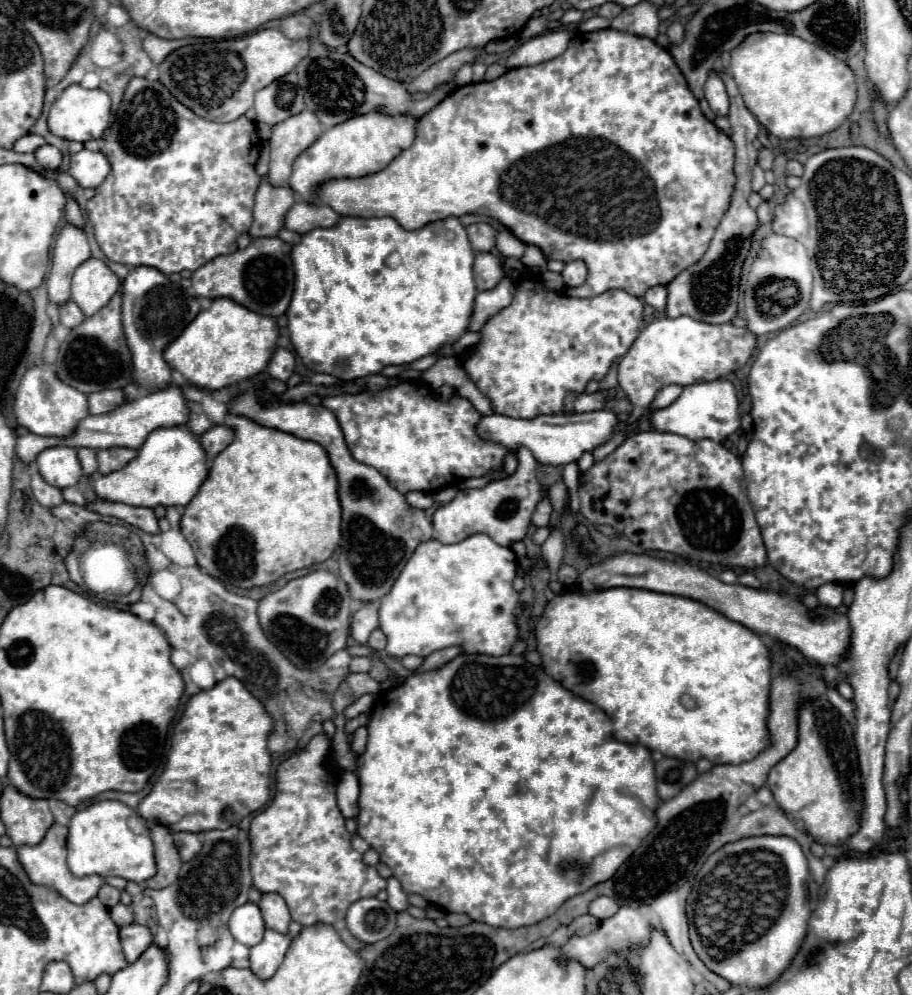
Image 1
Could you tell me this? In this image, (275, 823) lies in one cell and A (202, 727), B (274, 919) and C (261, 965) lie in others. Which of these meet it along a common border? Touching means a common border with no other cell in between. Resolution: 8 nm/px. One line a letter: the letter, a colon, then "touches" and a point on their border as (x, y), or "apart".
A: touches (269, 802)
B: touches (284, 900)
C: touches (298, 922)

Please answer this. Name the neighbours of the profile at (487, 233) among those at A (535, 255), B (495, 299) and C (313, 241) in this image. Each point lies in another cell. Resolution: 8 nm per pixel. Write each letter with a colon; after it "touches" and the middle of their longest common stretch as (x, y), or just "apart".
A: apart
B: apart
C: touches (469, 240)

